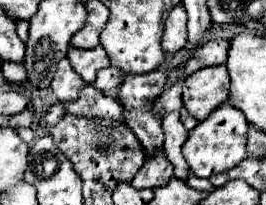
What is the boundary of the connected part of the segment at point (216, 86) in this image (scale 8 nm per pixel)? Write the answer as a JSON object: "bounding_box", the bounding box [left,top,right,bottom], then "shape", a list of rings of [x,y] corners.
{"bounding_box":[183,65,229,121],"shape":[[[225,65],[205,67],[189,75],[183,83],[183,103],[187,111],[203,121],[211,111],[229,99],[229,73]]]}

